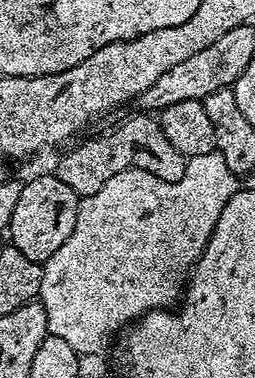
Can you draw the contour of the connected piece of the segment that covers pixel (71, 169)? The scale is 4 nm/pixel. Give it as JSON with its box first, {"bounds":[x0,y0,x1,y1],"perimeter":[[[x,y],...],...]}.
{"bounds":[56,111,187,199],"perimeter":[[[138,111],[135,117],[120,122],[107,137],[86,141],[64,154],[58,161],[56,176],[60,183],[68,183],[68,187],[72,187],[72,191],[76,191],[81,199],[96,195],[96,191],[100,191],[100,187],[104,187],[112,175],[120,175],[120,171],[129,169],[148,171],[165,181],[179,181],[184,179],[187,160],[185,155],[176,151],[176,147],[172,147],[168,135],[164,135],[161,120],[157,116]]]}

